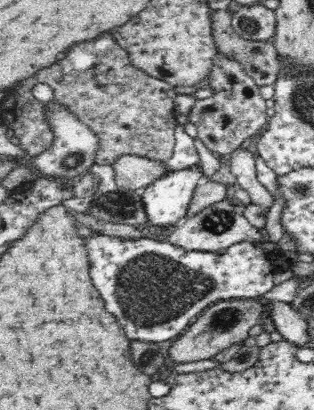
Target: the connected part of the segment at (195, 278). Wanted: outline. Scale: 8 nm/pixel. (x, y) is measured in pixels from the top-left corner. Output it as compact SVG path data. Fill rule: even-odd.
M93 230L91 235L88 236L88 255L90 255L90 261L93 259L93 269L89 269L89 273L93 273L93 285L97 285L97 289L101 289L101 297L105 297L105 309L109 309L109 313L113 313L113 317L117 317L117 321L121 321L121 329L127 333L129 339L141 340L146 343L163 344L175 339L175 337L181 335L185 329L188 329L190 324L197 319L203 312L205 312L210 305L221 301L228 300L247 300L263 296L273 289L275 283L275 273L283 273L283 271L289 271L292 269L292 262L289 259L285 259L284 255L279 251L277 254L271 254L262 249L259 245L255 245L257 241L245 241L240 244L235 244L231 248L227 248L225 253L219 255L219 253L185 250L177 245L172 245L163 239L153 238L146 232L139 238L125 238L115 235L105 235L97 230Z

